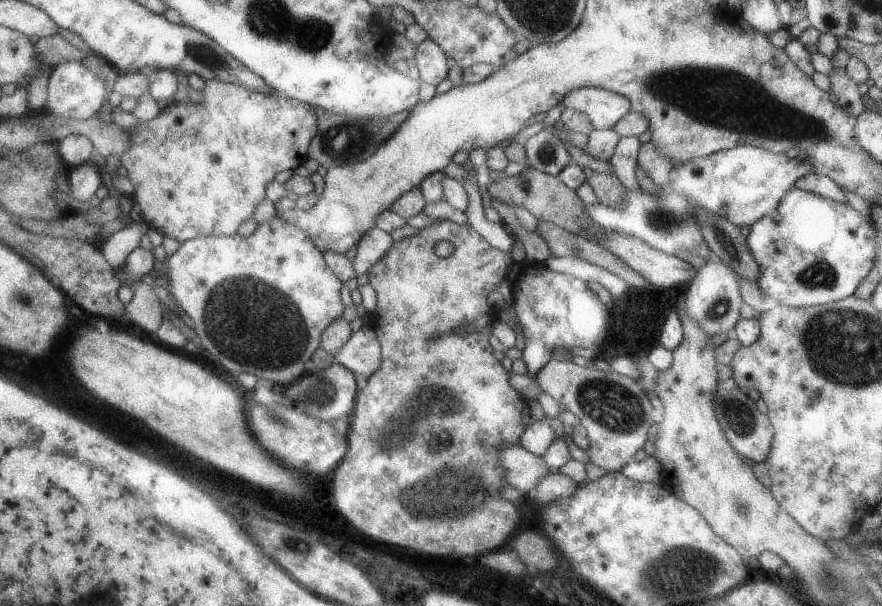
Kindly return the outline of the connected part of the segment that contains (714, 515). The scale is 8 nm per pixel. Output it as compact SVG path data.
M686 284L682 298L678 298L678 304L674 306L681 316L683 339L673 350L672 366L658 373L654 392L664 402L664 418L658 426L658 440L654 443L656 446L654 457L662 465L664 480L668 480L668 488L676 493L678 498L693 506L706 519L712 530L733 546L745 559L751 556L759 557L764 551L775 552L784 559L788 566L794 568L800 580L816 588L824 588L826 582L831 582L828 578L827 563L836 558L834 552L821 538L806 532L804 527L776 502L772 491L756 478L752 463L732 448L718 420L715 394L721 388L721 381L718 380L718 371L721 366L714 357L716 346L708 344L707 332L687 311L685 300L688 287L689 284Z

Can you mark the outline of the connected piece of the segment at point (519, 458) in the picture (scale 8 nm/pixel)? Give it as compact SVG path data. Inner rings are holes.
M514 443L504 447L499 457L507 468L505 475L508 484L530 496L537 484L552 472L552 467L542 455L534 454L524 445Z

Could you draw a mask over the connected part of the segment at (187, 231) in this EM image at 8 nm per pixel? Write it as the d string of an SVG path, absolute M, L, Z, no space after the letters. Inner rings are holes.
M214 79L208 81L208 86L205 88L204 102L196 104L192 101L178 102L172 104L170 107L162 111L162 114L152 121L142 120L141 125L128 129L133 134L133 147L122 155L123 160L129 172L129 178L136 186L136 192L132 198L142 209L142 215L145 222L152 224L154 228L167 234L169 237L186 241L207 236L224 236L224 235L238 235L251 228L251 221L256 216L258 206L266 200L268 196L268 184L273 180L277 180L277 176L285 170L299 171L303 164L310 160L310 149L313 145L314 139L318 136L321 129L321 122L317 109L314 105L307 102L302 102L280 91L257 91L247 86L240 86L239 84L232 84L222 82Z

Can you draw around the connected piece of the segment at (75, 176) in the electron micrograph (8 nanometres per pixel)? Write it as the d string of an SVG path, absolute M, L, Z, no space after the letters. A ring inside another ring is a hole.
M90 159L70 171L69 179L73 188L72 196L77 200L90 201L99 188L106 184L102 167L96 159Z

